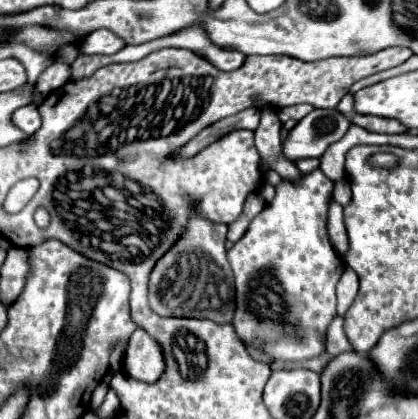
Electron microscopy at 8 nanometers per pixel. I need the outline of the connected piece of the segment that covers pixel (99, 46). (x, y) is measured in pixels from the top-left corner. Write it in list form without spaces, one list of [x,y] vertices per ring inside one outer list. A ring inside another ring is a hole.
[[[94,30],[92,34],[88,34],[88,38],[84,38],[84,46],[80,48],[80,54],[106,54],[112,56],[118,50],[124,48],[124,42],[114,36],[108,30]]]

